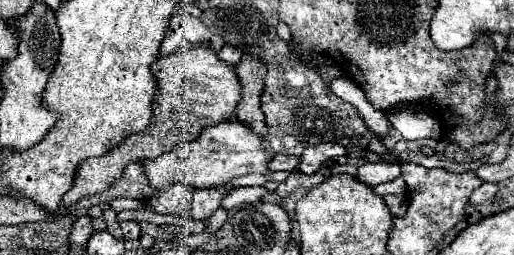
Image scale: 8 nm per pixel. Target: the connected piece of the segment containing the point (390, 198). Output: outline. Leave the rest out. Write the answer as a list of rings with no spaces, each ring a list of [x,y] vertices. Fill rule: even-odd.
[[[386,195],[384,201],[386,201],[386,205],[394,217],[404,215],[408,209],[408,197],[406,195]]]

